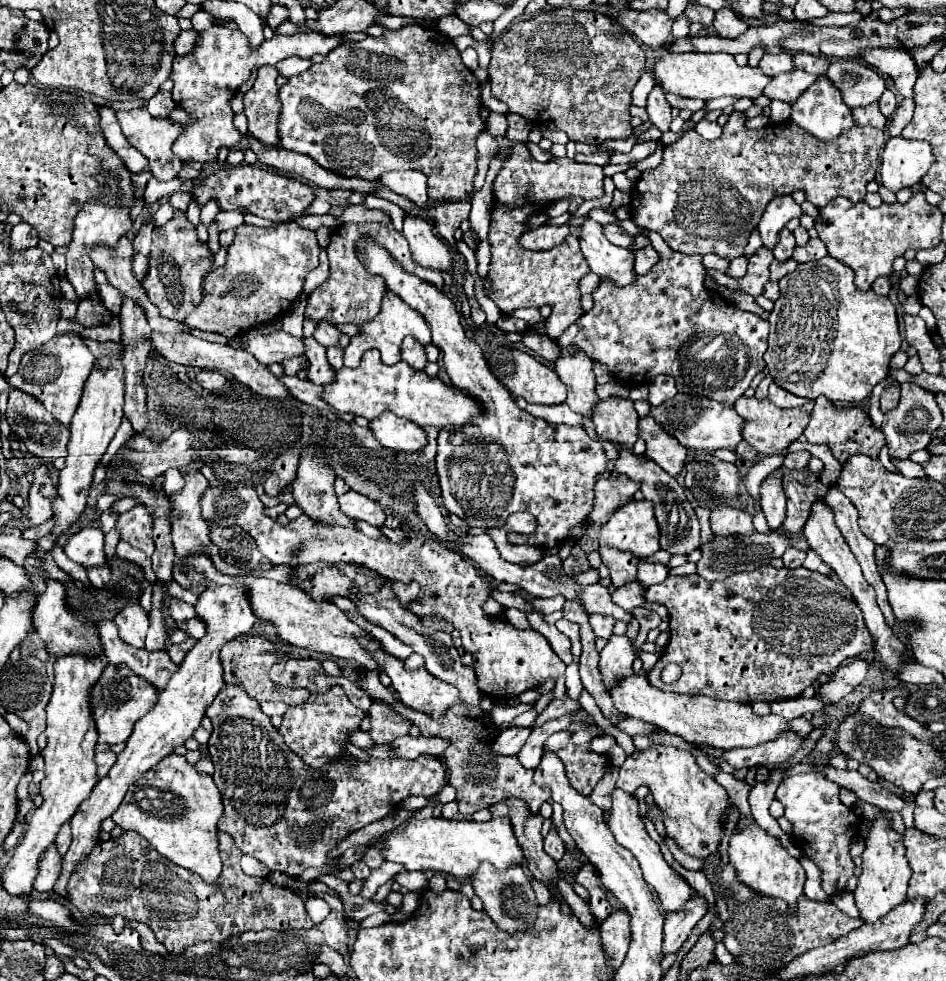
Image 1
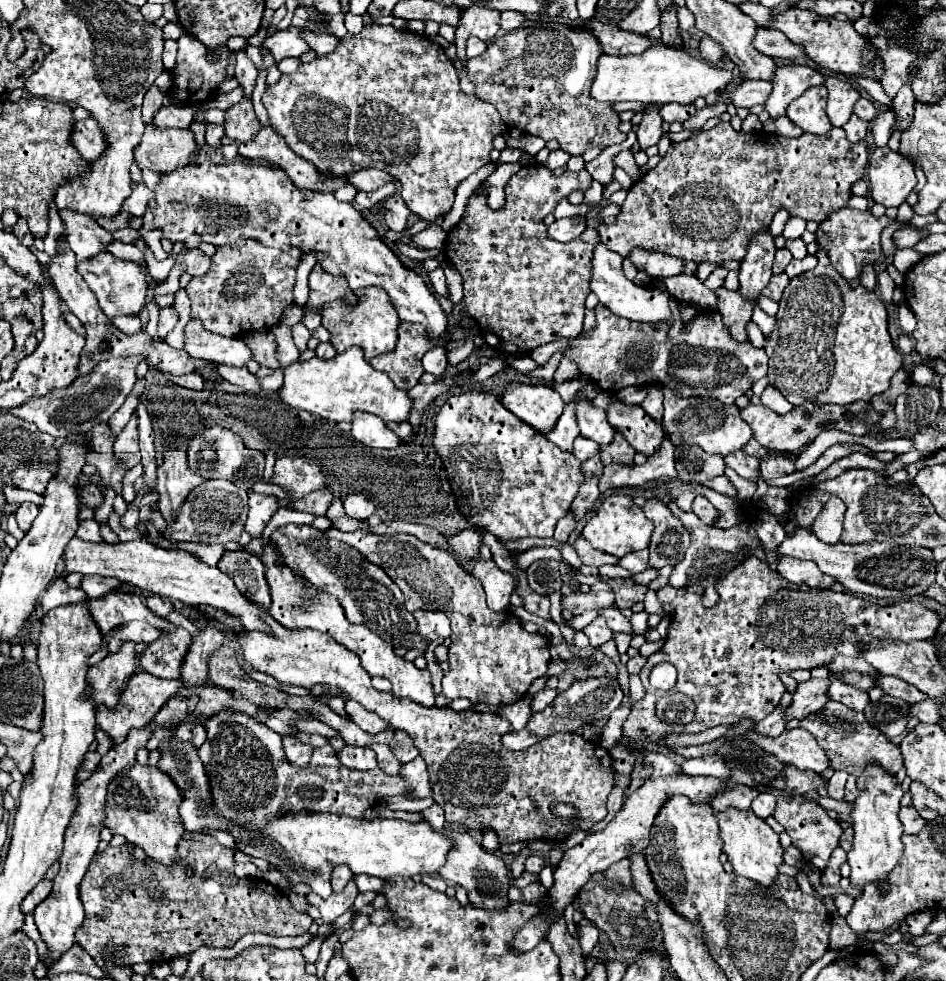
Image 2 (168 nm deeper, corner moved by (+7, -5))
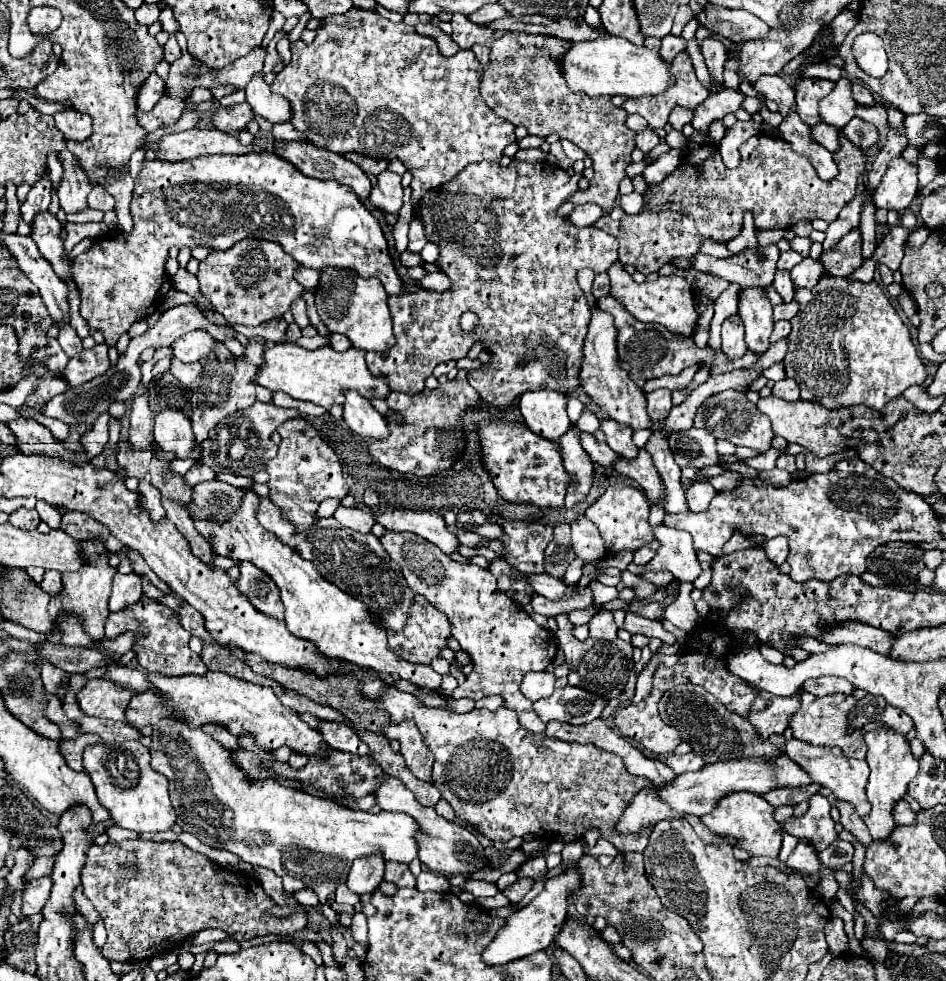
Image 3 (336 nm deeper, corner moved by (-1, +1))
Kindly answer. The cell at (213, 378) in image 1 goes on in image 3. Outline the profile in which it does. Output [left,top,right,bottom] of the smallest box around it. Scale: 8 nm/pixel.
[170,357,202,385]

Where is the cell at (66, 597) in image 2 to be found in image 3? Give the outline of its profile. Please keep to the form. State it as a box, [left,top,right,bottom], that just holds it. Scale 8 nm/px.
[40,571,62,595]

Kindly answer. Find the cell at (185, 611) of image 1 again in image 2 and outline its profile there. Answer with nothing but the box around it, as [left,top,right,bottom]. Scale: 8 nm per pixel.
[146,593,174,617]

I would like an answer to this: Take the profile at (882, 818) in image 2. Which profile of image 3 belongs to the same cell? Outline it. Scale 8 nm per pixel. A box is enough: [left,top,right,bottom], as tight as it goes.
[864,727,918,841]

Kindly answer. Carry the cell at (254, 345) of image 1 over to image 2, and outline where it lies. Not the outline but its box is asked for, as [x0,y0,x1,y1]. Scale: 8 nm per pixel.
[184,319,252,367]

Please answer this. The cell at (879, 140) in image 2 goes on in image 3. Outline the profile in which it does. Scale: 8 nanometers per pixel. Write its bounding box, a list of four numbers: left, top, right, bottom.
[856,103,888,129]

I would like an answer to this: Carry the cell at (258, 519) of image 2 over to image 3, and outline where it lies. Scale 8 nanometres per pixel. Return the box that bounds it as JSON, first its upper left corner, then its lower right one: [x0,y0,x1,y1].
[194,491,442,691]

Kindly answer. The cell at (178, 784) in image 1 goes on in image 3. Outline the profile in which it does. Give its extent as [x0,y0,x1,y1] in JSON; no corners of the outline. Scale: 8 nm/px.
[84,741,176,833]

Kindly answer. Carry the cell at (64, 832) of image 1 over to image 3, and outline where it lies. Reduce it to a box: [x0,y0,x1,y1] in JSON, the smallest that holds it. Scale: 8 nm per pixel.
[28,857,54,879]

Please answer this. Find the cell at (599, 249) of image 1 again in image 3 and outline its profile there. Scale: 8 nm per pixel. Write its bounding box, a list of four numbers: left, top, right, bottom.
[608,261,696,335]

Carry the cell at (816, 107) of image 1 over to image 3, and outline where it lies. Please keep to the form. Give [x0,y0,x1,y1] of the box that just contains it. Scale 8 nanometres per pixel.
[796,79,834,127]

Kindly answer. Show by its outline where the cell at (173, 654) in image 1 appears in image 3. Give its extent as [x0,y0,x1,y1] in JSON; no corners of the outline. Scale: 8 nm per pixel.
[106,601,208,675]

